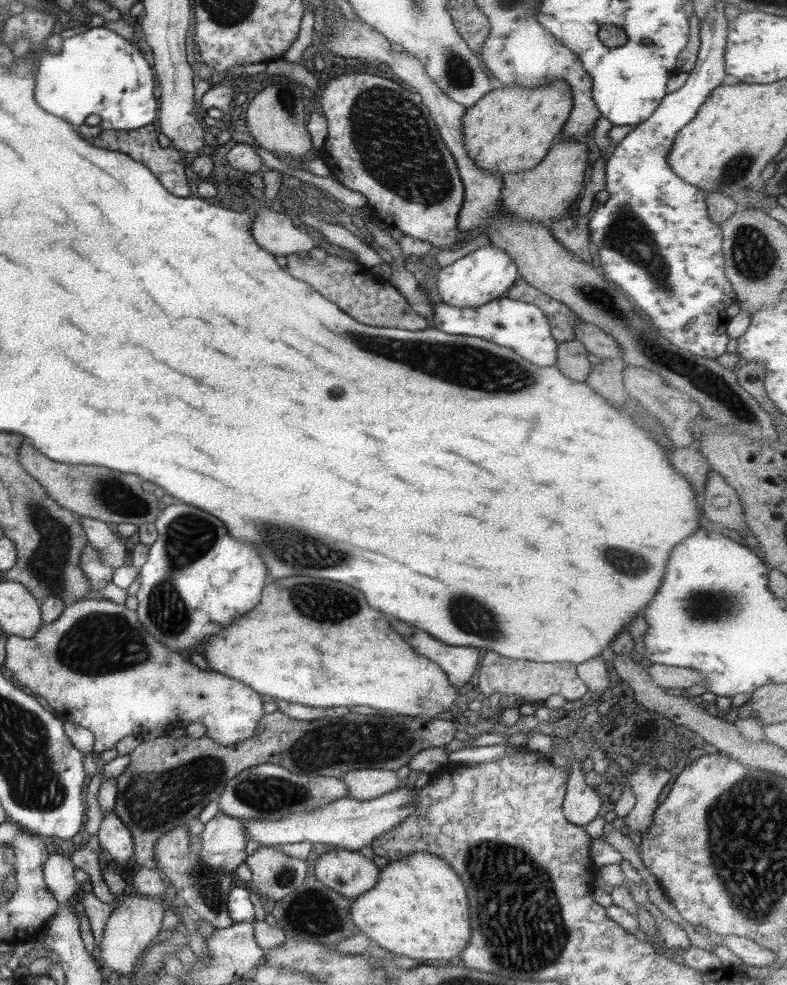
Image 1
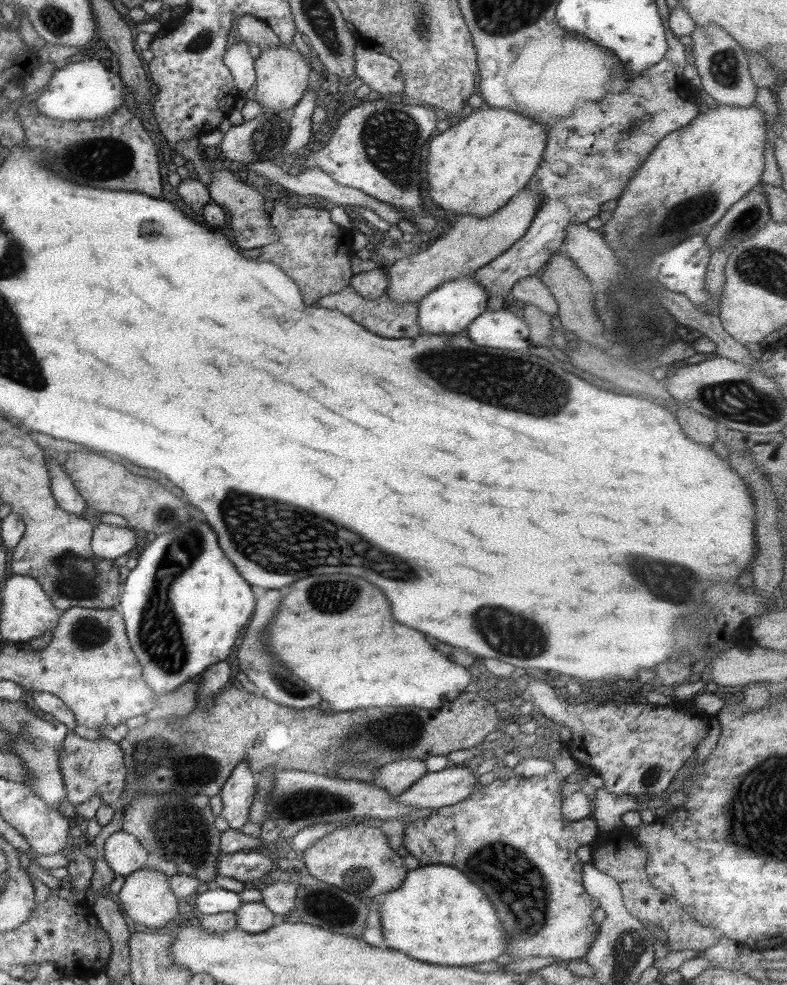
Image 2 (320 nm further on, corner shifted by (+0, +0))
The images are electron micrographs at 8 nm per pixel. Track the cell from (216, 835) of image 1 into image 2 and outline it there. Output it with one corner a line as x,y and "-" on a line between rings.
247,761
237,763
229,773
228,779
222,784
218,795
221,797
222,808
221,817
227,822
228,828
238,830
247,822
249,808
253,800
254,790
256,787
256,774
252,773
251,767

